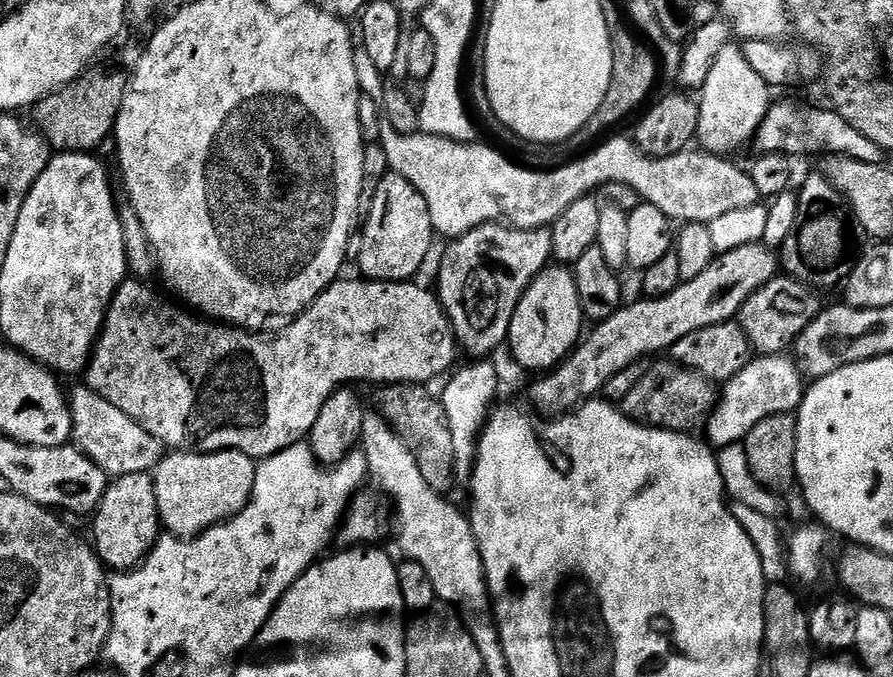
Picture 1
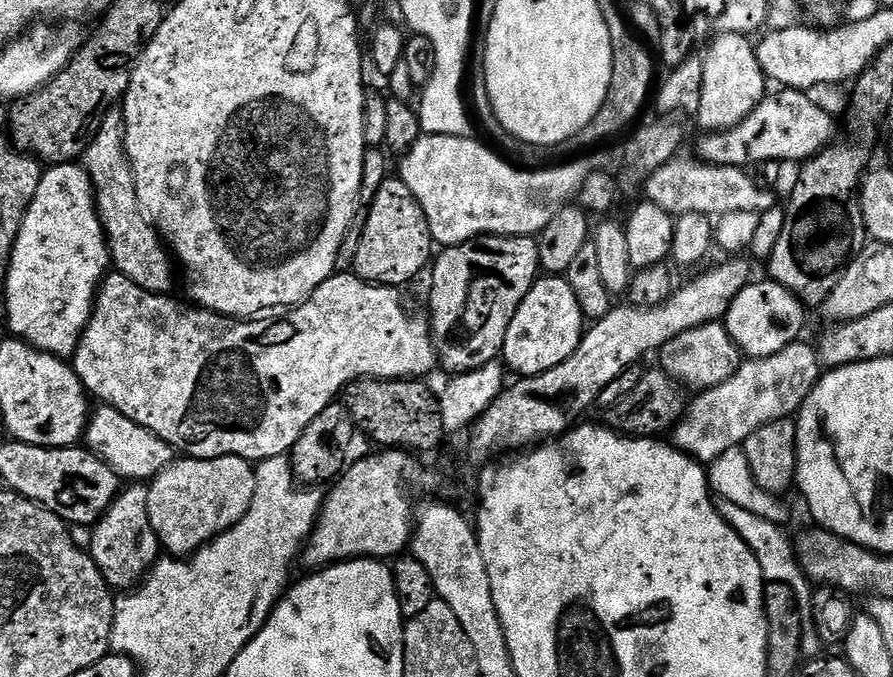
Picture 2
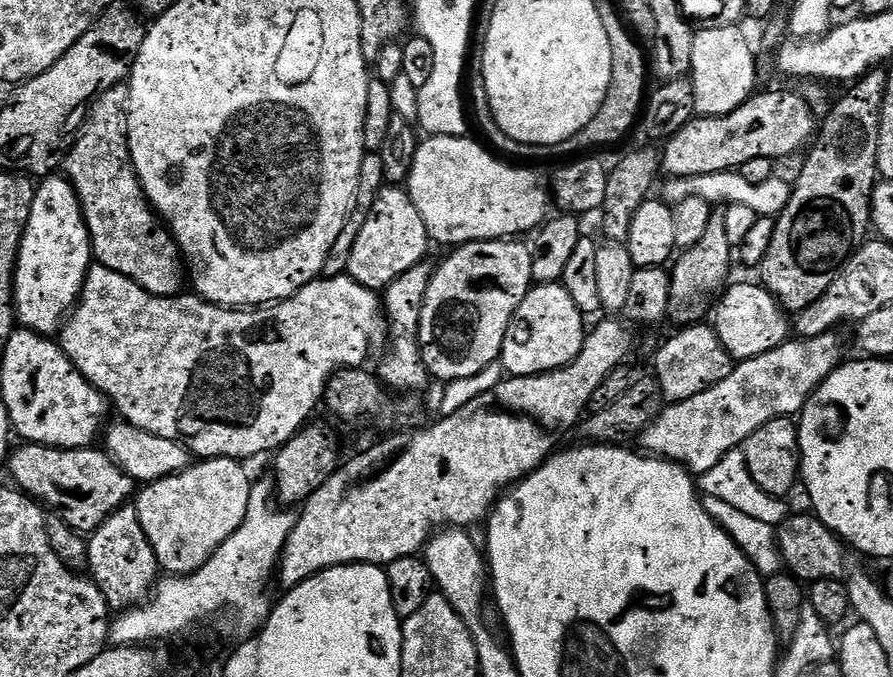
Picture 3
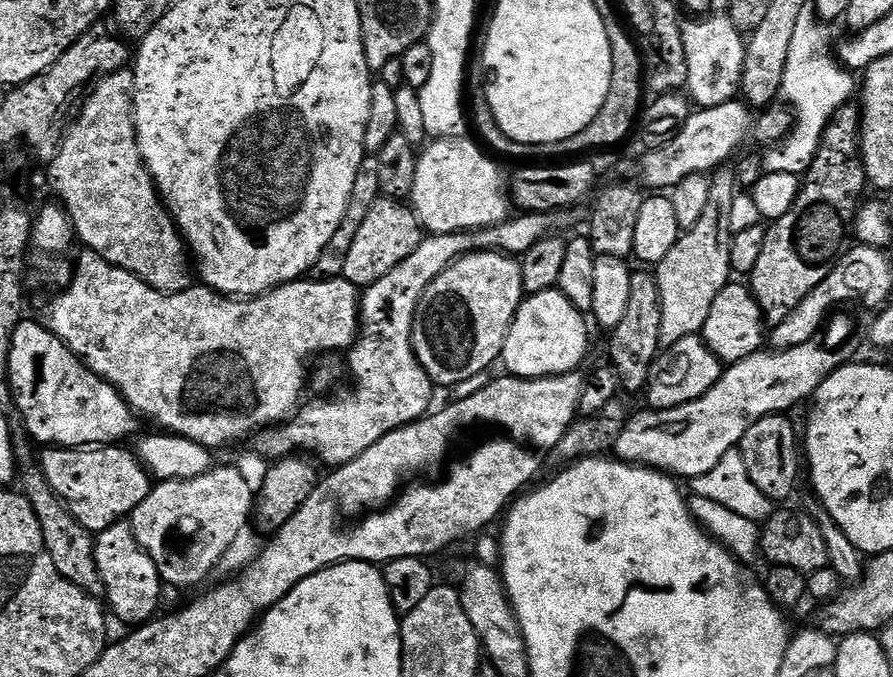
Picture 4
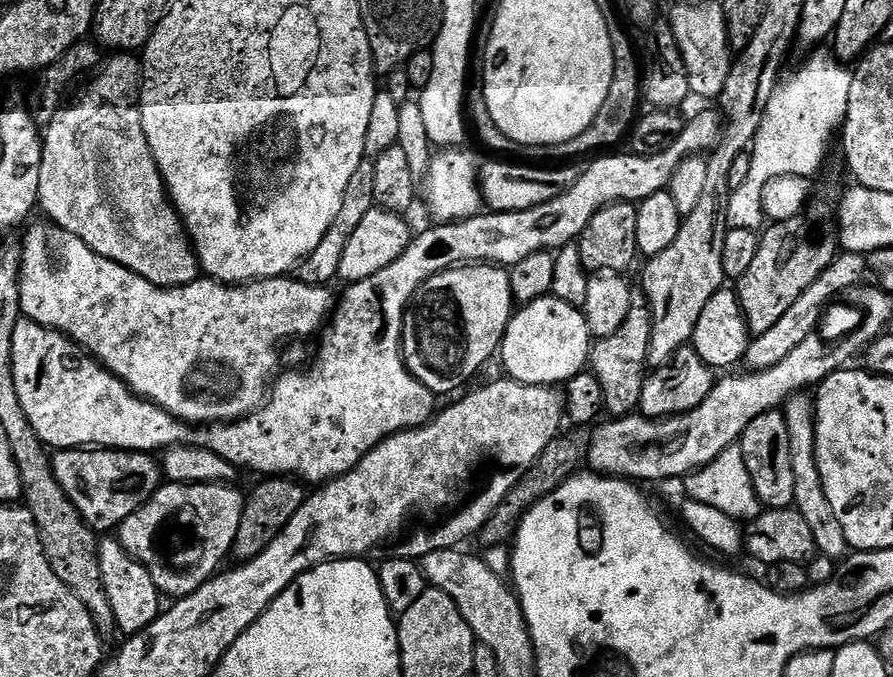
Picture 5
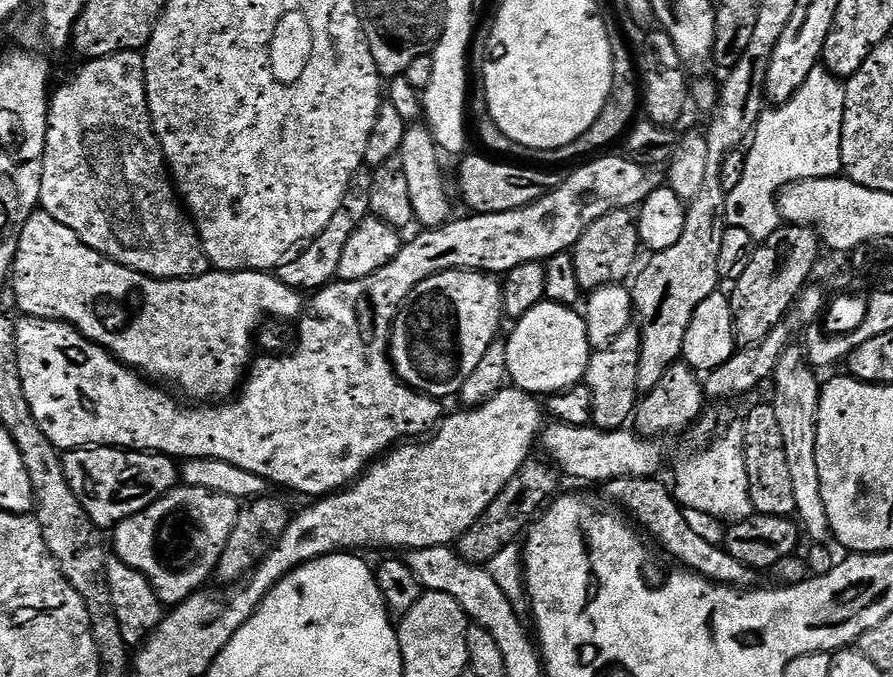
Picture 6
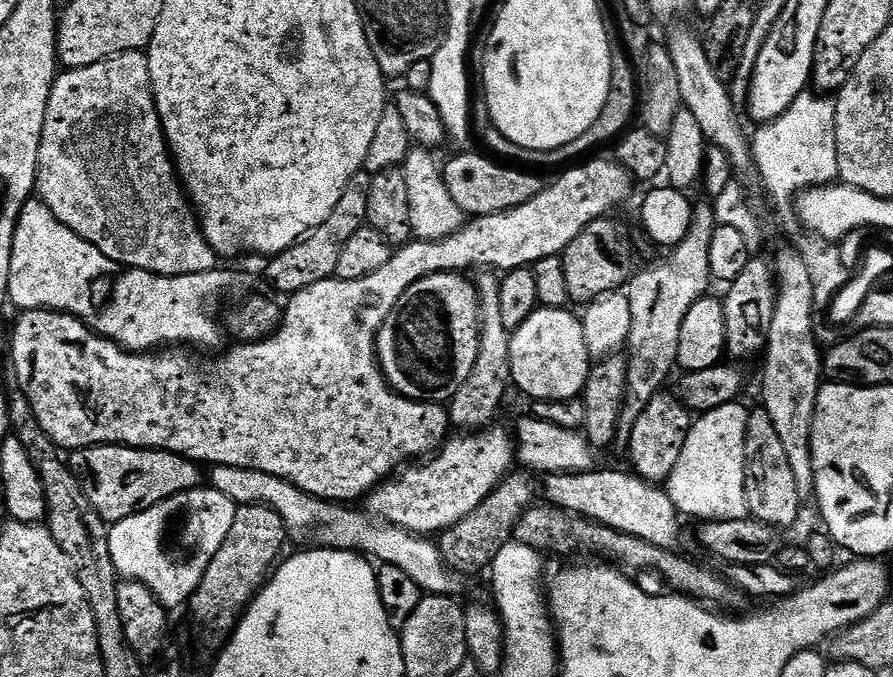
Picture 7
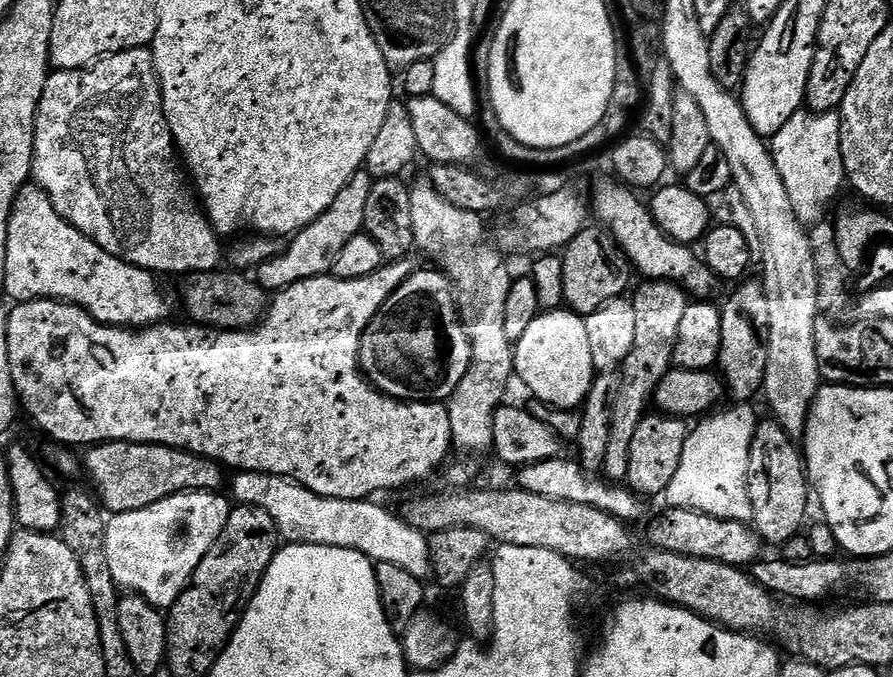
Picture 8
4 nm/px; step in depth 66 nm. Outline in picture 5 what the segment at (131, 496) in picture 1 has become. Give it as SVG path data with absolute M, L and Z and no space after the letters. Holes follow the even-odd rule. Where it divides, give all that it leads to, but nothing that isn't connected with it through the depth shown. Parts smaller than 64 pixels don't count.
M104 538L100 540L100 569L107 607L110 612L112 608L112 616L116 619L117 626L124 631L123 635L130 637L146 632L162 611L162 593L148 568L141 564L119 539Z

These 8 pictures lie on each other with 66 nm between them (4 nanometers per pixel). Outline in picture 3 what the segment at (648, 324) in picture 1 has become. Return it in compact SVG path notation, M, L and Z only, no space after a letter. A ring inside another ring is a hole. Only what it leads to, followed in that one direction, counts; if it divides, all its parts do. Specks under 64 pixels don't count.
M604 318L596 329L589 331L584 338L584 345L579 354L572 359L564 368L556 368L553 372L543 372L537 376L514 376L504 378L498 384L498 398L510 406L516 408L526 408L532 412L538 412L546 422L556 424L561 430L567 430L581 423L582 417L585 415L586 409L593 403L596 391L602 386L602 382L606 379L615 368L621 367L625 363L624 360L628 356L628 351L632 348L632 332L633 329L627 323L619 324L619 319Z

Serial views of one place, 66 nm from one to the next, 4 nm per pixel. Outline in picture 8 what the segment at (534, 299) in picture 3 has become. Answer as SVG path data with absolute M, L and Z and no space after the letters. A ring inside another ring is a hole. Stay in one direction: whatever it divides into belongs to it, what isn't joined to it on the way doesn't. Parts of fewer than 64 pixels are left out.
M571 310L544 312L536 316L534 322L526 329L526 334L514 345L514 372L535 399L551 408L579 409L588 397L588 391L594 379L592 355L590 354L590 338L586 335L585 317L576 315Z

